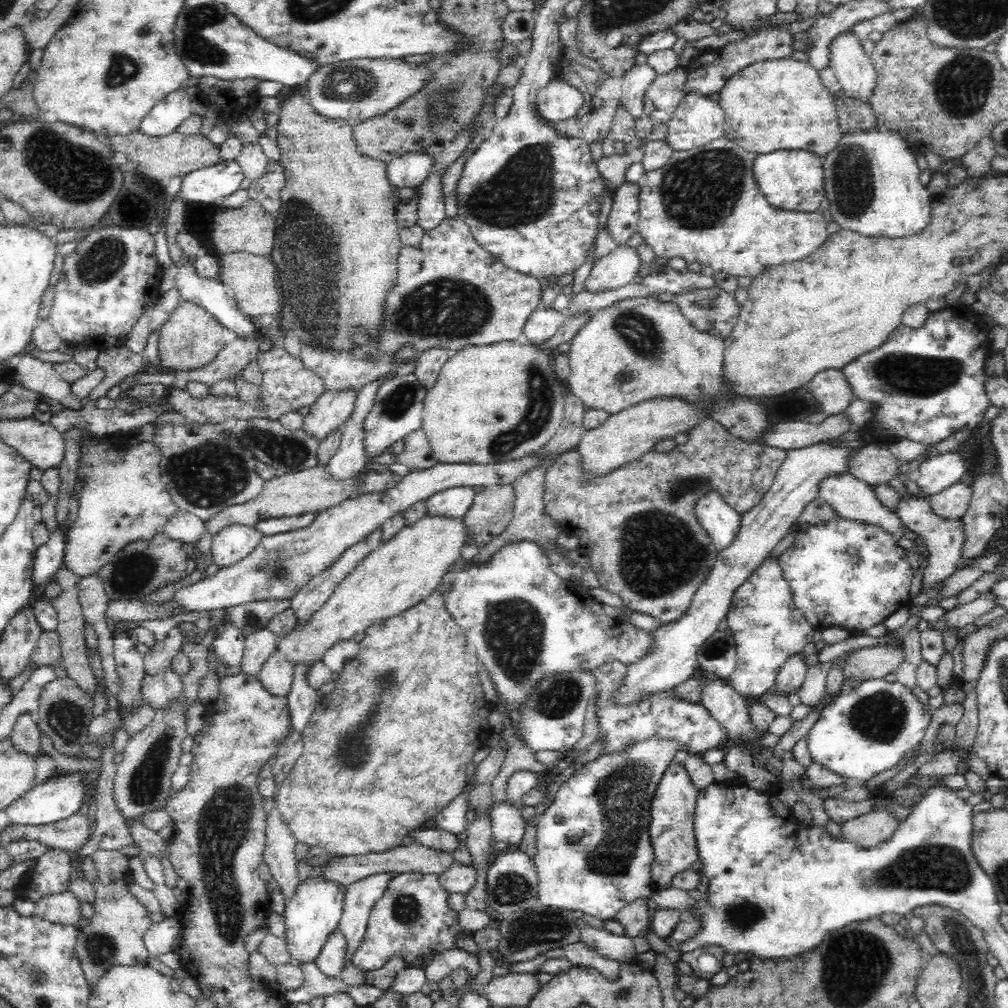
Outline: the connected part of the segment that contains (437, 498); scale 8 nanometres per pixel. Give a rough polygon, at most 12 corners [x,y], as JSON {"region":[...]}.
{"region":[[456,486],[428,498],[428,514],[466,516],[478,488]]}

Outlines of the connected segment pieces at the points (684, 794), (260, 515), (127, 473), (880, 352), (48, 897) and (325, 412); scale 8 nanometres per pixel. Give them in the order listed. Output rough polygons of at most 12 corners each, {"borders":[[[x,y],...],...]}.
{"borders":[[[668,766],[652,802],[652,888],[698,860],[698,786]],[[324,466],[266,480],[258,496],[206,522],[256,528],[274,518],[340,506],[358,480],[330,480]],[[84,438],[64,568],[98,576],[178,508],[148,442]],[[962,304],[840,368],[878,446],[974,430],[990,328]],[[72,892],[42,894],[36,916],[78,924],[82,904]],[[362,388],[326,390],[304,420],[322,442],[354,414]]]}

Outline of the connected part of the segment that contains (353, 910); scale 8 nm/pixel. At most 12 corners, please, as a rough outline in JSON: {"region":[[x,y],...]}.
{"region":[[394,874],[344,890],[338,930],[346,938],[342,976],[362,948],[368,912]]}

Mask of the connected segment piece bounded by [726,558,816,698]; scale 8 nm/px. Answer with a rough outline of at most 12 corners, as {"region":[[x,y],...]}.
{"region":[[768,558],[726,616],[742,698],[774,688],[816,628]]}

